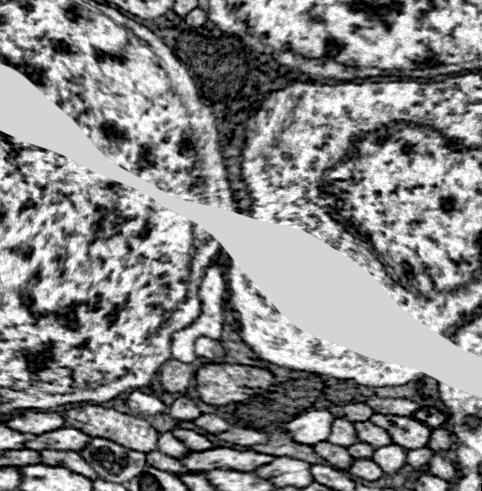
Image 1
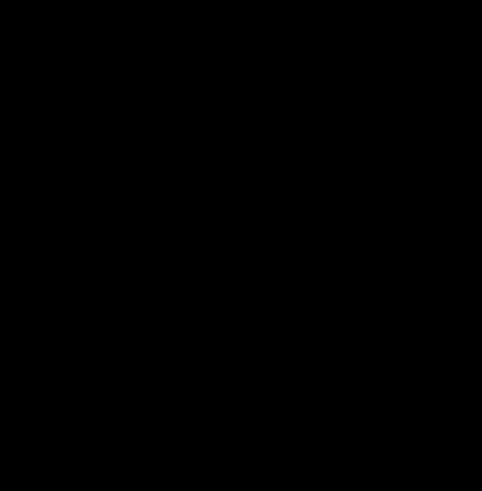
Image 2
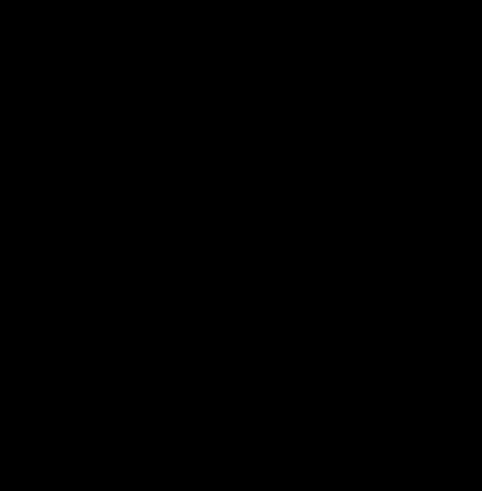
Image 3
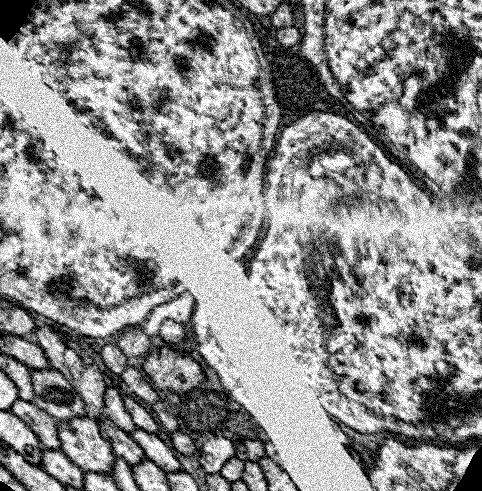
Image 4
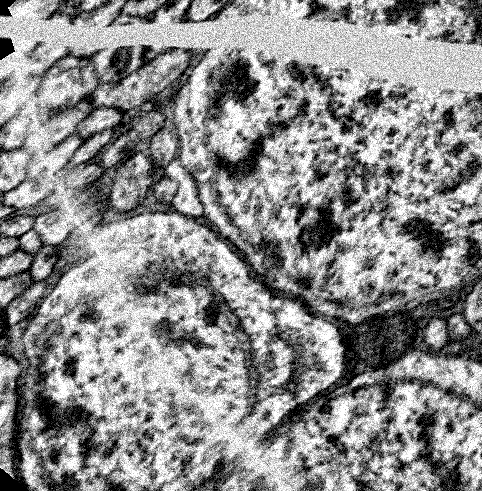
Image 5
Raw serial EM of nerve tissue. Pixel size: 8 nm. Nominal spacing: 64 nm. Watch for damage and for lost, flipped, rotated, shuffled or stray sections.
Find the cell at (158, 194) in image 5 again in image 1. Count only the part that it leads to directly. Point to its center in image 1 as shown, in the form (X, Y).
(208, 348)

